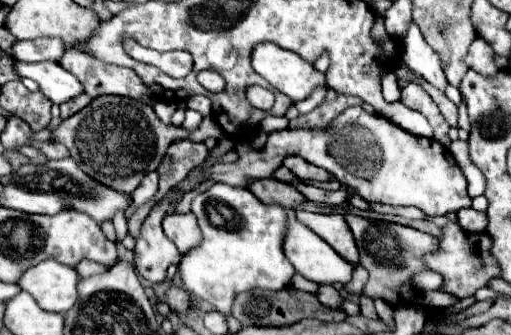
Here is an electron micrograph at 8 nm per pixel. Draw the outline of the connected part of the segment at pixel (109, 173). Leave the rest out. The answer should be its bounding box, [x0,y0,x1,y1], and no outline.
[51,96,223,194]

